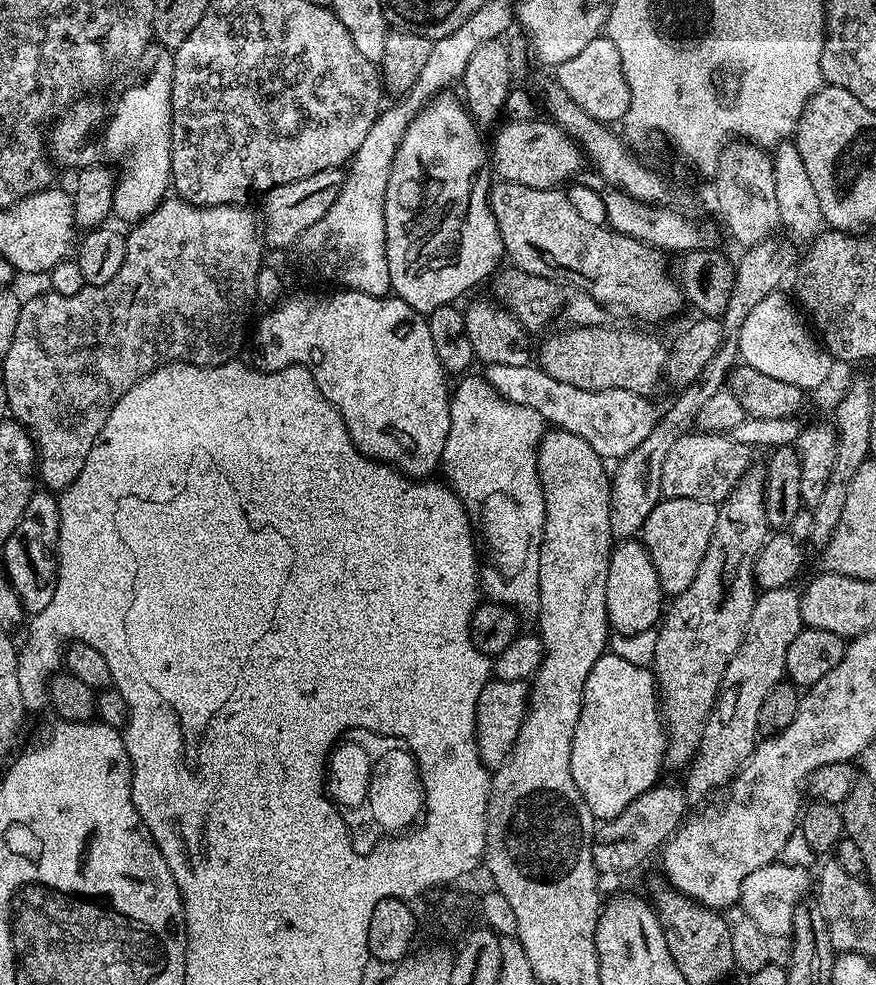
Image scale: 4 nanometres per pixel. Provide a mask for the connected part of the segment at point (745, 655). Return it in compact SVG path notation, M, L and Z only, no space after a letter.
M795 587L766 588L756 597L742 646L730 658L716 696L716 705L704 724L699 749L687 769L689 793L704 796L715 788L727 789L737 772L748 763L758 743L758 714L774 686L785 679L786 650L805 627L800 592Z

